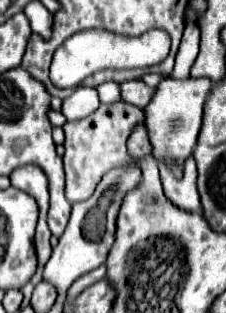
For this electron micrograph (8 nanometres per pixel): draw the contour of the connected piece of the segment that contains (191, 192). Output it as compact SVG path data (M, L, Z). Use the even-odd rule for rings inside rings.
M186 158L182 162L182 176L176 178L174 172L162 162L160 168L160 180L166 198L180 210L186 212L200 212L200 198L196 190L196 162L194 158Z

